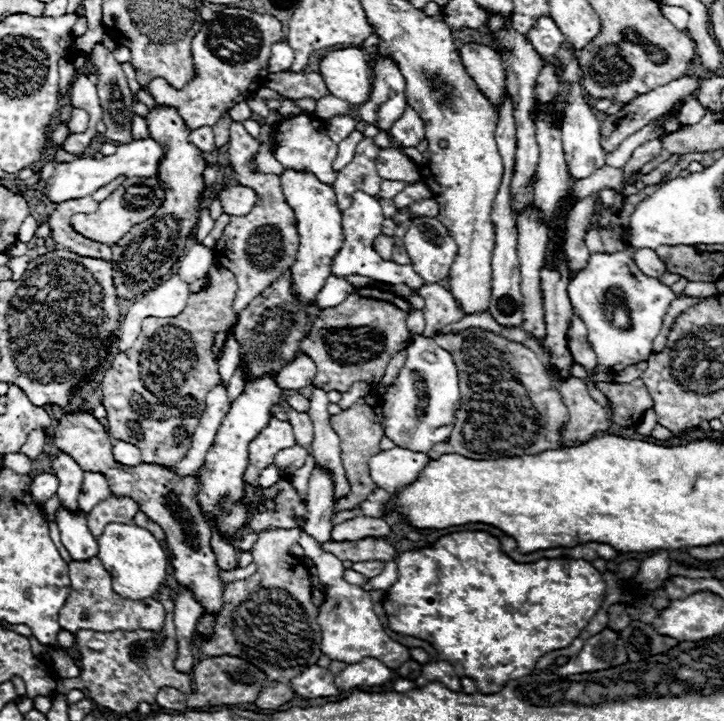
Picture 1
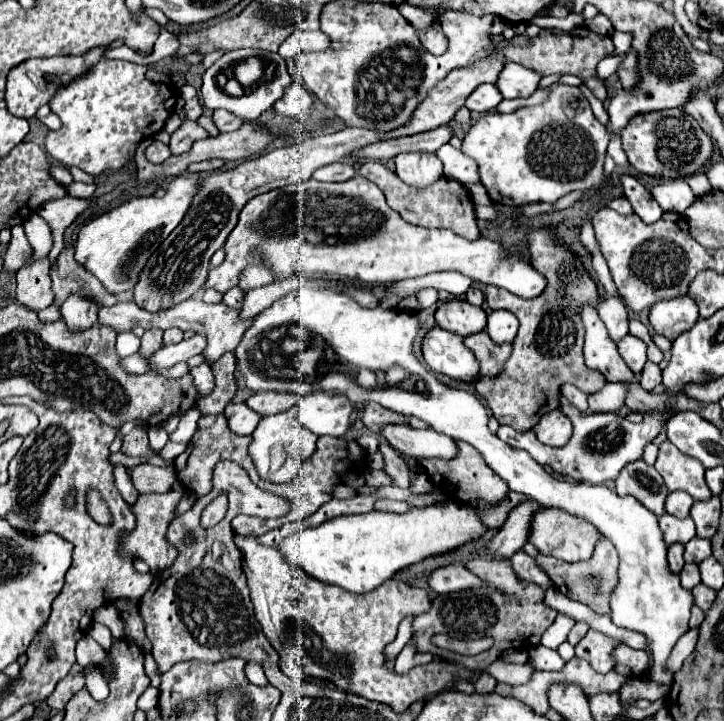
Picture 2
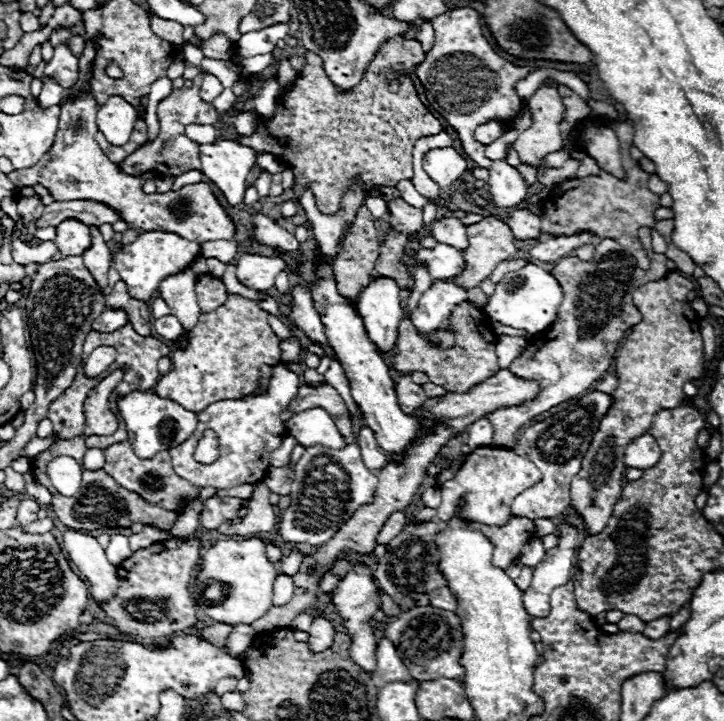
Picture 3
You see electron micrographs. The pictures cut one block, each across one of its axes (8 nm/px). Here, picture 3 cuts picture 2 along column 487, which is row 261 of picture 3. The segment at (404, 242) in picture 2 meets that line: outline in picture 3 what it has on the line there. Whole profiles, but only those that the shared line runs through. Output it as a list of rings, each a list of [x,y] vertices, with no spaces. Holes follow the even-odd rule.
[[[242,254],[238,258],[238,280],[240,284],[254,290],[268,290],[274,286],[274,278],[280,270],[284,270],[284,260],[278,256],[258,256],[258,254]]]

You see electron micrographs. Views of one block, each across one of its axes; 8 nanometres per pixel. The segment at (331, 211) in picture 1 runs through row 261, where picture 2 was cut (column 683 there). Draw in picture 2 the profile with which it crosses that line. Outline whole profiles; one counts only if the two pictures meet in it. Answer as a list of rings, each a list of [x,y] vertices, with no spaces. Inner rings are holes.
[[[678,296],[672,300],[656,302],[650,308],[650,324],[656,334],[668,338],[670,342],[686,332],[698,320],[698,306],[690,296]]]

